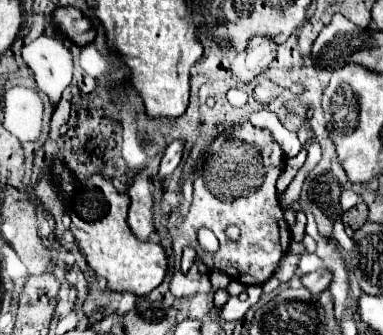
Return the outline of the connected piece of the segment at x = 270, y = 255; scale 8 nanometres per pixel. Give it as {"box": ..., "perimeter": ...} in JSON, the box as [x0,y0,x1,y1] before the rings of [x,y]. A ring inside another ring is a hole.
{"box":[170,122,290,298],"perimeter":[[[250,122],[236,124],[222,134],[208,146],[200,164],[192,174],[192,204],[188,214],[184,216],[178,228],[170,230],[174,242],[174,272],[170,280],[170,292],[176,298],[194,296],[198,292],[210,292],[210,270],[224,270],[232,280],[238,280],[246,286],[250,284],[264,284],[274,272],[280,268],[282,258],[290,250],[290,226],[284,218],[284,210],[278,202],[276,180],[282,174],[286,164],[286,156],[282,146],[270,136],[268,130],[252,126]],[[228,224],[236,224],[242,232],[238,242],[230,242],[224,234]],[[200,228],[208,228],[216,234],[220,248],[218,252],[202,252],[196,232]],[[192,246],[198,250],[202,264],[208,268],[206,274],[198,270],[194,264],[186,274],[180,270],[182,248]]]}

